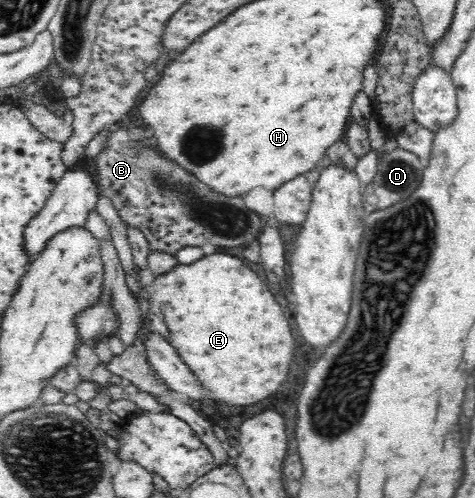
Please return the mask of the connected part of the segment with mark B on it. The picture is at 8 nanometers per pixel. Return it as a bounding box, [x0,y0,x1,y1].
[88,126,261,255]

